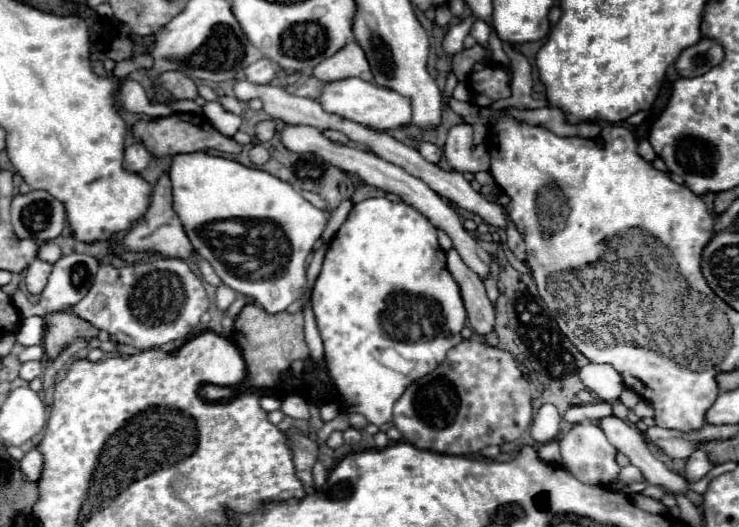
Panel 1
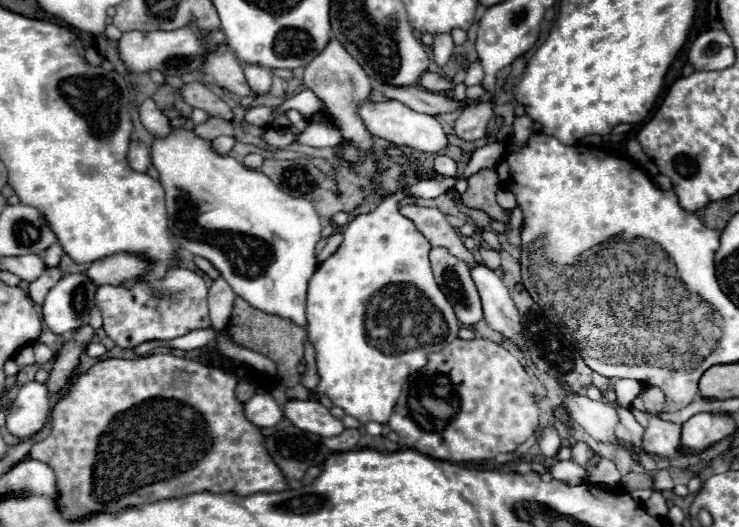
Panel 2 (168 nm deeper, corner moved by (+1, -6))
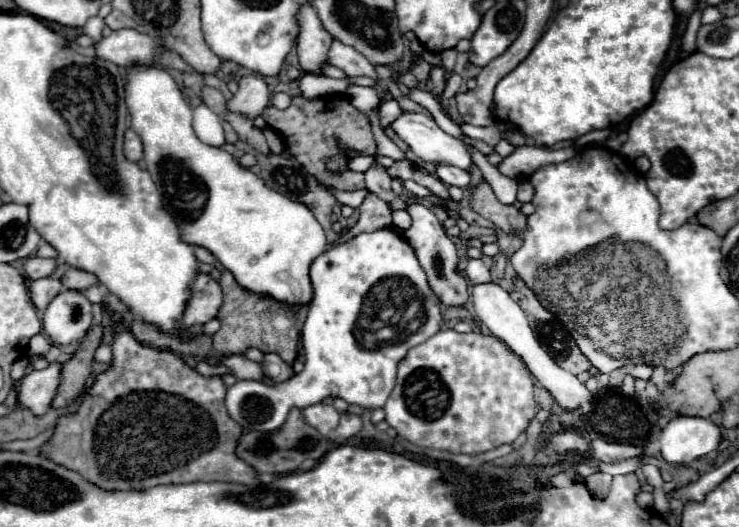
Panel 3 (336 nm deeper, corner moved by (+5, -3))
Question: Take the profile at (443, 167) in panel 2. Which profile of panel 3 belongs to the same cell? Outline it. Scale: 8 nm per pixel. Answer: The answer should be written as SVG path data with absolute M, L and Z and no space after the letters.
M436 166L436 174L444 184L458 186L462 190L470 188L470 174L466 170L460 170L454 166Z

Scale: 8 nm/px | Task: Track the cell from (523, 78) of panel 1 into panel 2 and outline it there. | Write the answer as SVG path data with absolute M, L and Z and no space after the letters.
M522 115L522 117L514 117L514 141L524 145L526 139L530 137L530 125L532 125L532 119L528 115Z

